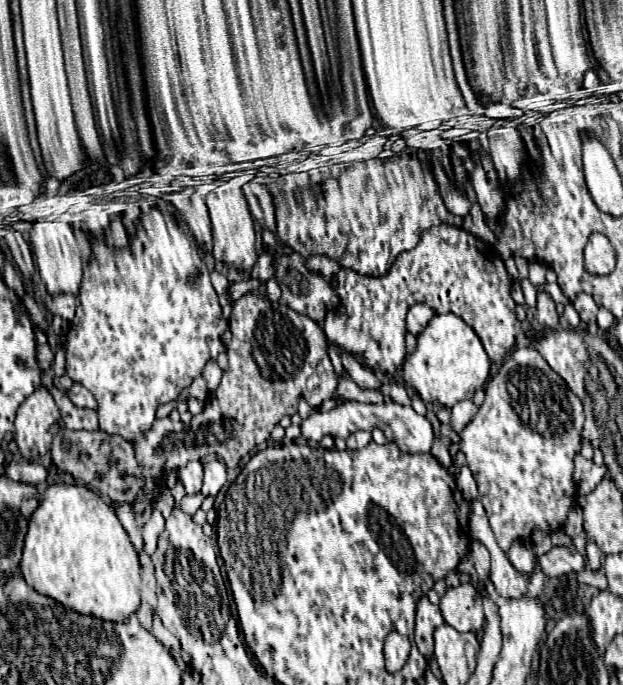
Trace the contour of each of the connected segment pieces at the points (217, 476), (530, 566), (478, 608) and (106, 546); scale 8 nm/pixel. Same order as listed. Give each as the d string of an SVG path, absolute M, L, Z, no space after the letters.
M211 460L205 464L205 480L203 480L203 488L201 494L203 496L215 496L227 482L227 472L225 472L225 464L219 460Z
M517 540L509 552L507 552L507 558L509 562L525 576L531 576L533 570L535 570L535 564L537 564L537 556L533 554L533 550L529 546L525 546L521 540Z
M463 582L459 588L449 588L447 594L441 598L441 614L449 626L457 632L479 632L483 630L485 616L481 594L475 590L473 584Z
M51 484L41 492L39 506L29 520L19 568L25 582L39 594L51 596L79 614L111 622L127 622L140 605L141 566L137 550L131 540L127 540L127 532L123 532L115 510L105 504L99 494L81 484Z

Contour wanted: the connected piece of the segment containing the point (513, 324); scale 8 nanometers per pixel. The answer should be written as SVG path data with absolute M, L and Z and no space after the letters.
M433 226L421 232L419 244L413 250L399 254L399 260L395 260L387 276L361 276L349 268L341 268L335 290L343 302L337 312L327 312L323 330L325 336L345 352L363 354L371 368L393 374L401 368L407 354L405 316L413 304L423 302L437 314L453 312L461 316L479 334L493 362L493 370L499 370L521 332L511 288L513 280L493 246L463 228Z

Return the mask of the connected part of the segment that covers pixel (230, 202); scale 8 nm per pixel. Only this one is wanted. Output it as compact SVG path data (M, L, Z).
M255 170L237 172L231 180L223 182L221 186L217 186L213 192L207 194L207 208L213 226L213 258L237 270L249 270L257 262L255 222L243 194L243 184L251 182L253 178L255 178Z

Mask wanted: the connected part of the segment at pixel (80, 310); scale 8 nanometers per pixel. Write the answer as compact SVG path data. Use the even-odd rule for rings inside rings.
M157 208L139 216L137 234L127 248L111 250L93 240L93 258L85 266L81 292L77 296L77 314L67 332L67 374L95 396L99 404L99 428L129 442L139 440L151 430L157 408L177 400L179 392L191 386L201 374L205 362L219 354L219 336L227 326L227 322L219 320L219 298L211 286L209 270L199 256L195 240L185 236L185 246L175 246L175 242L179 240L171 240L163 214Z

